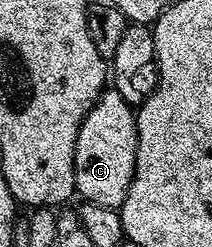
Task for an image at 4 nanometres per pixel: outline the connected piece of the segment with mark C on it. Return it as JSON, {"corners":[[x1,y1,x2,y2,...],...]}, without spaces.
{"corners":[[114,89,104,90,85,117,75,146,75,190,80,200,120,208,129,193,137,161,137,111]]}

